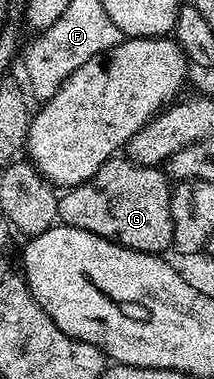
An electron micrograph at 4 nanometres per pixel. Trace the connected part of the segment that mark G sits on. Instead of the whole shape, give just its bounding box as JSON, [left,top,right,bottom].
[58,156,174,255]

